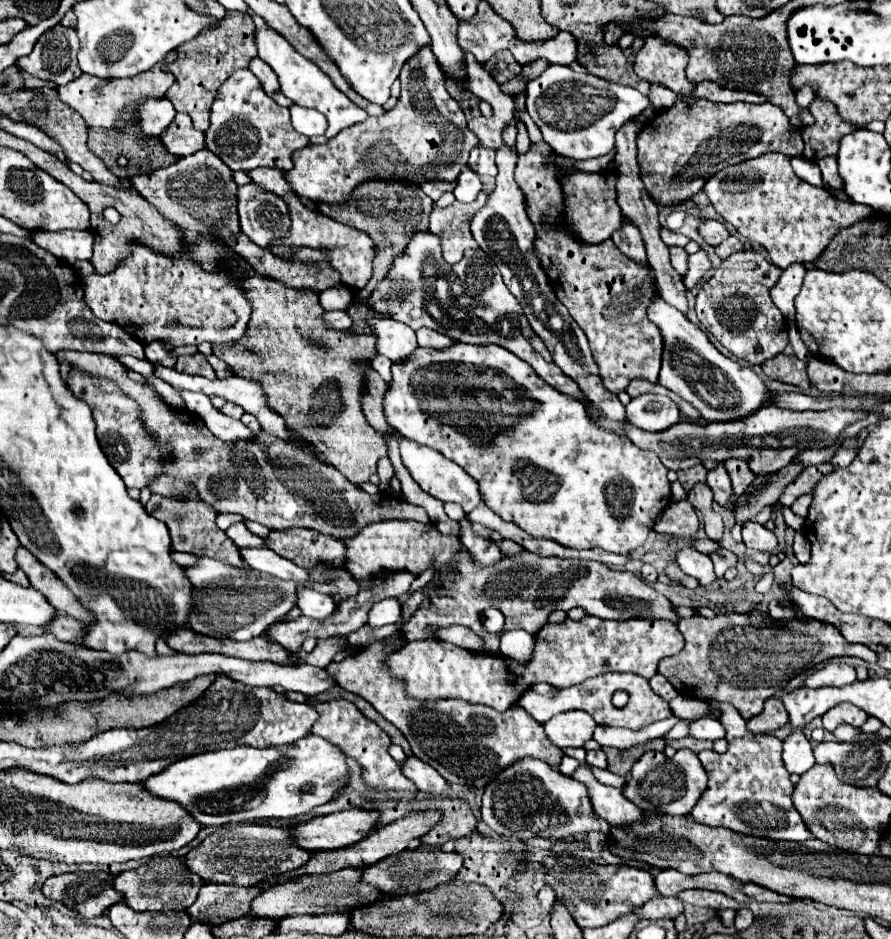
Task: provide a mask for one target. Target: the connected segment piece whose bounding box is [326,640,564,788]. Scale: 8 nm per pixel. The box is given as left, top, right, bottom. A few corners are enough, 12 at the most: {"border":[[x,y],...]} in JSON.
{"border":[[376,640],[326,670],[446,782],[562,750],[520,704],[418,702]]}

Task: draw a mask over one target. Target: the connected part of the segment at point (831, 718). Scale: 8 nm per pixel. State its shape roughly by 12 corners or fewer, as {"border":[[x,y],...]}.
{"border":[[838,704],[822,716],[826,730],[838,724],[860,728],[868,714],[864,710]]}

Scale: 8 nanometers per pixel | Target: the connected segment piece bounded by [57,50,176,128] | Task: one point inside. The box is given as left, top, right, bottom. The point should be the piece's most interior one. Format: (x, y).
(99, 101)

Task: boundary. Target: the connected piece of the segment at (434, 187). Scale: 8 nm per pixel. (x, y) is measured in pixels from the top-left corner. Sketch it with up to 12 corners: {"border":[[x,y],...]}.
{"border":[[422,182],[420,186],[432,200],[456,188],[452,182]]}

